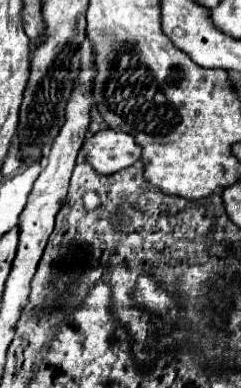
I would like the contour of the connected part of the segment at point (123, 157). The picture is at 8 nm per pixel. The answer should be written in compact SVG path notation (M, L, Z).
M113 129L99 131L91 141L91 149L87 151L87 161L93 165L97 173L103 175L111 175L119 169L131 167L139 159L141 149L135 143L135 137Z

